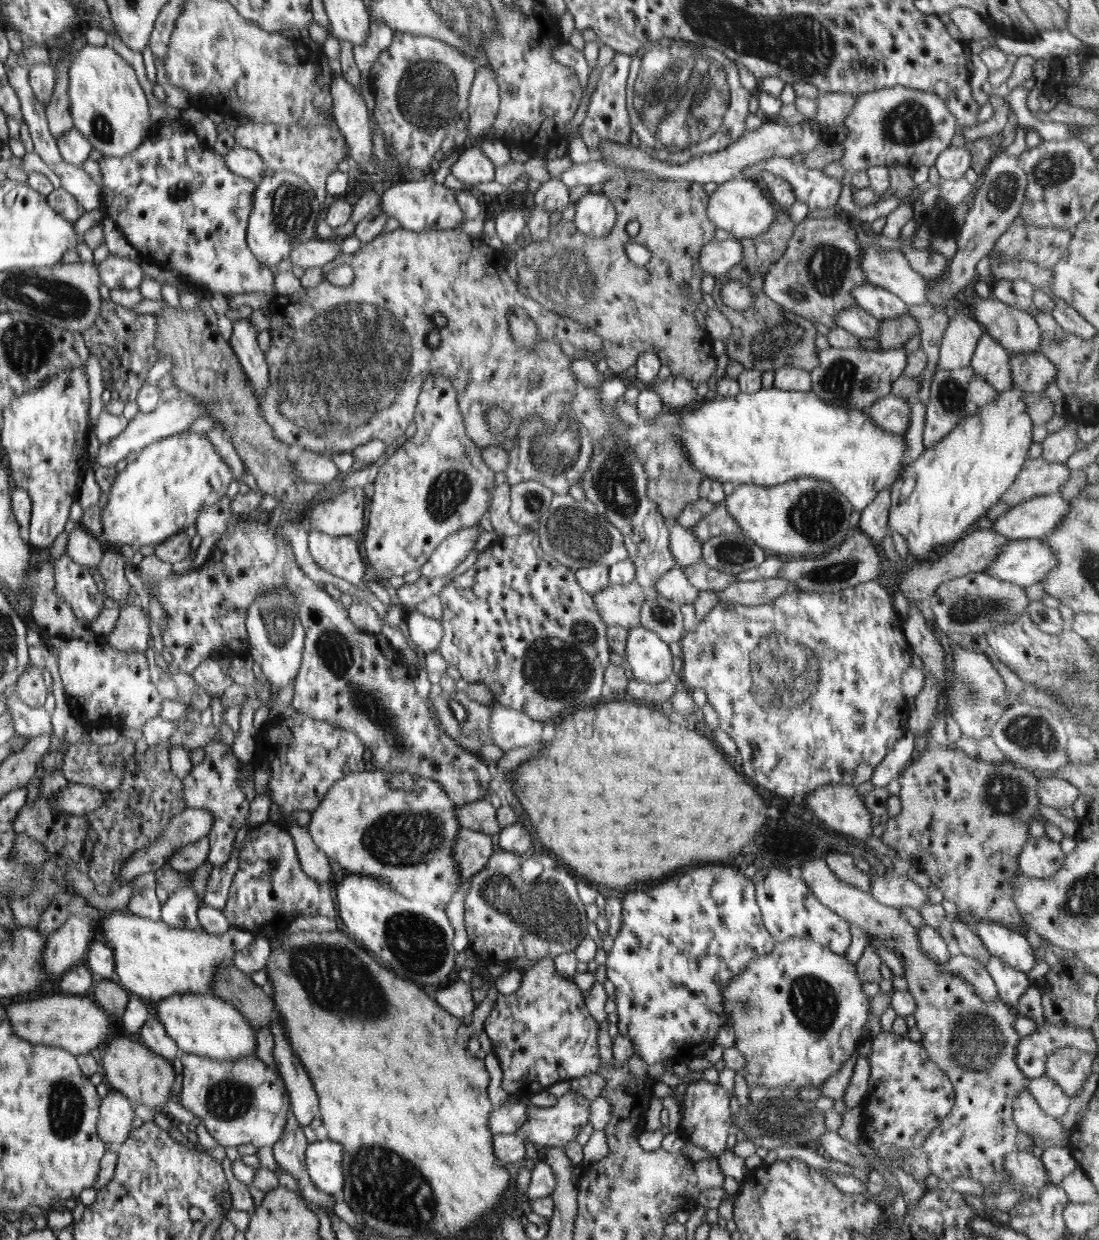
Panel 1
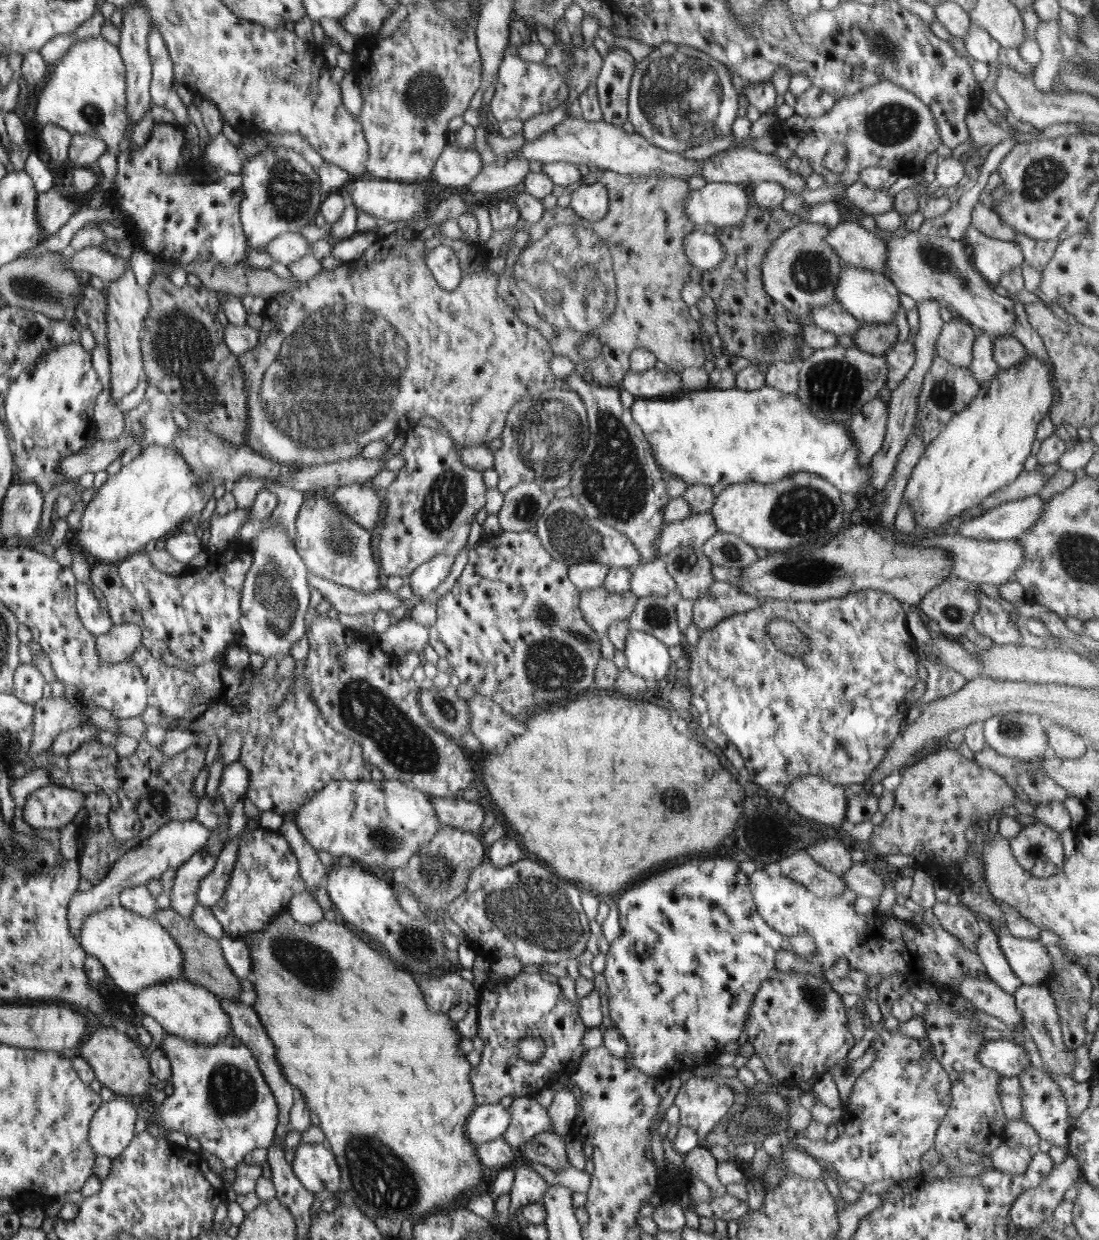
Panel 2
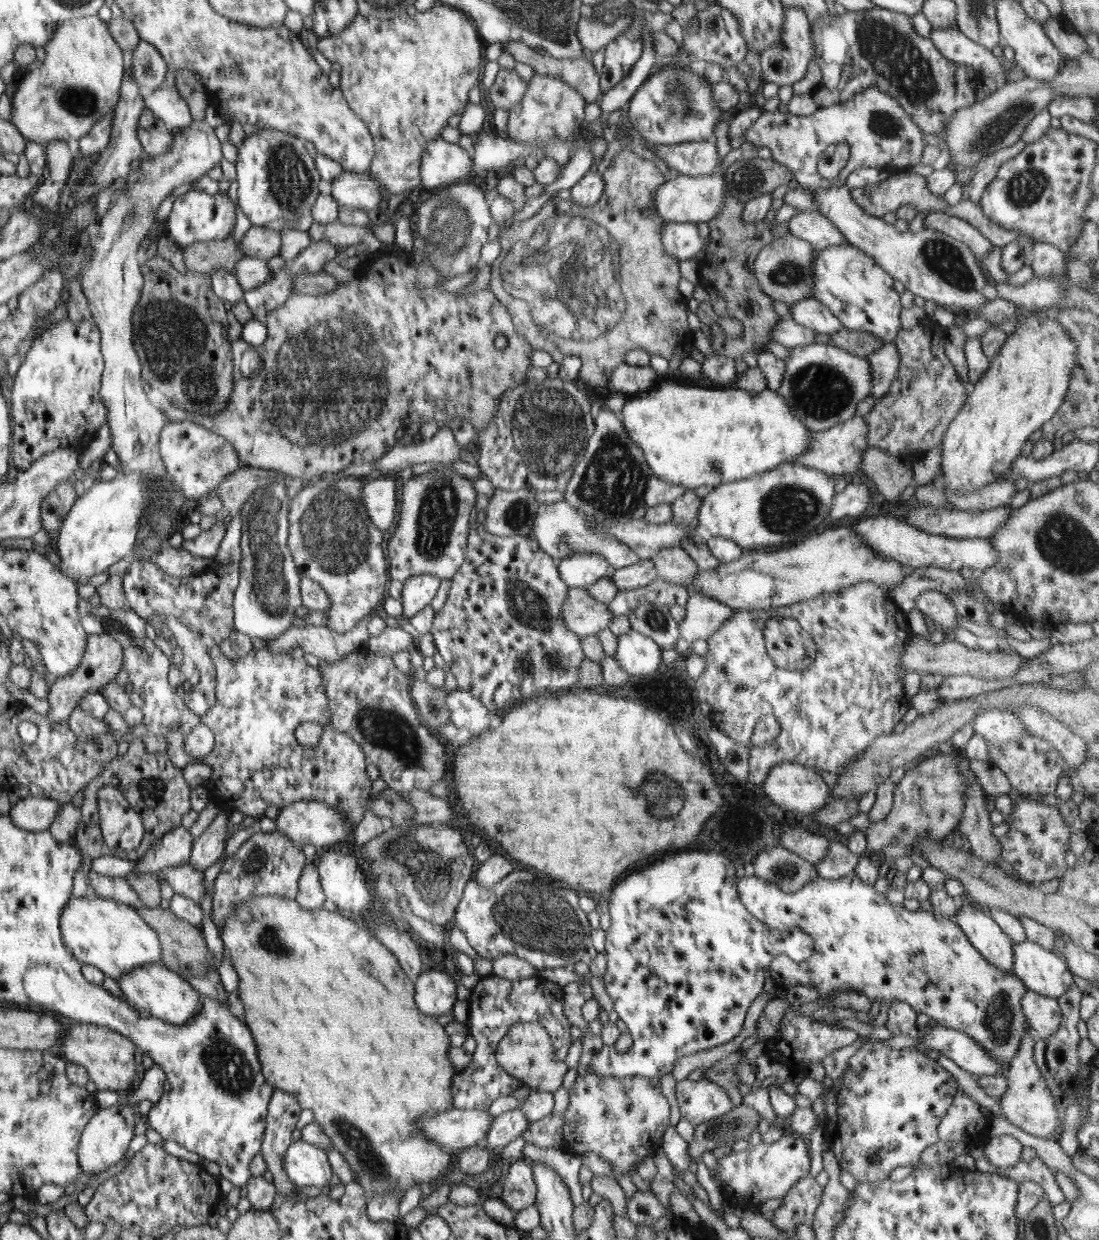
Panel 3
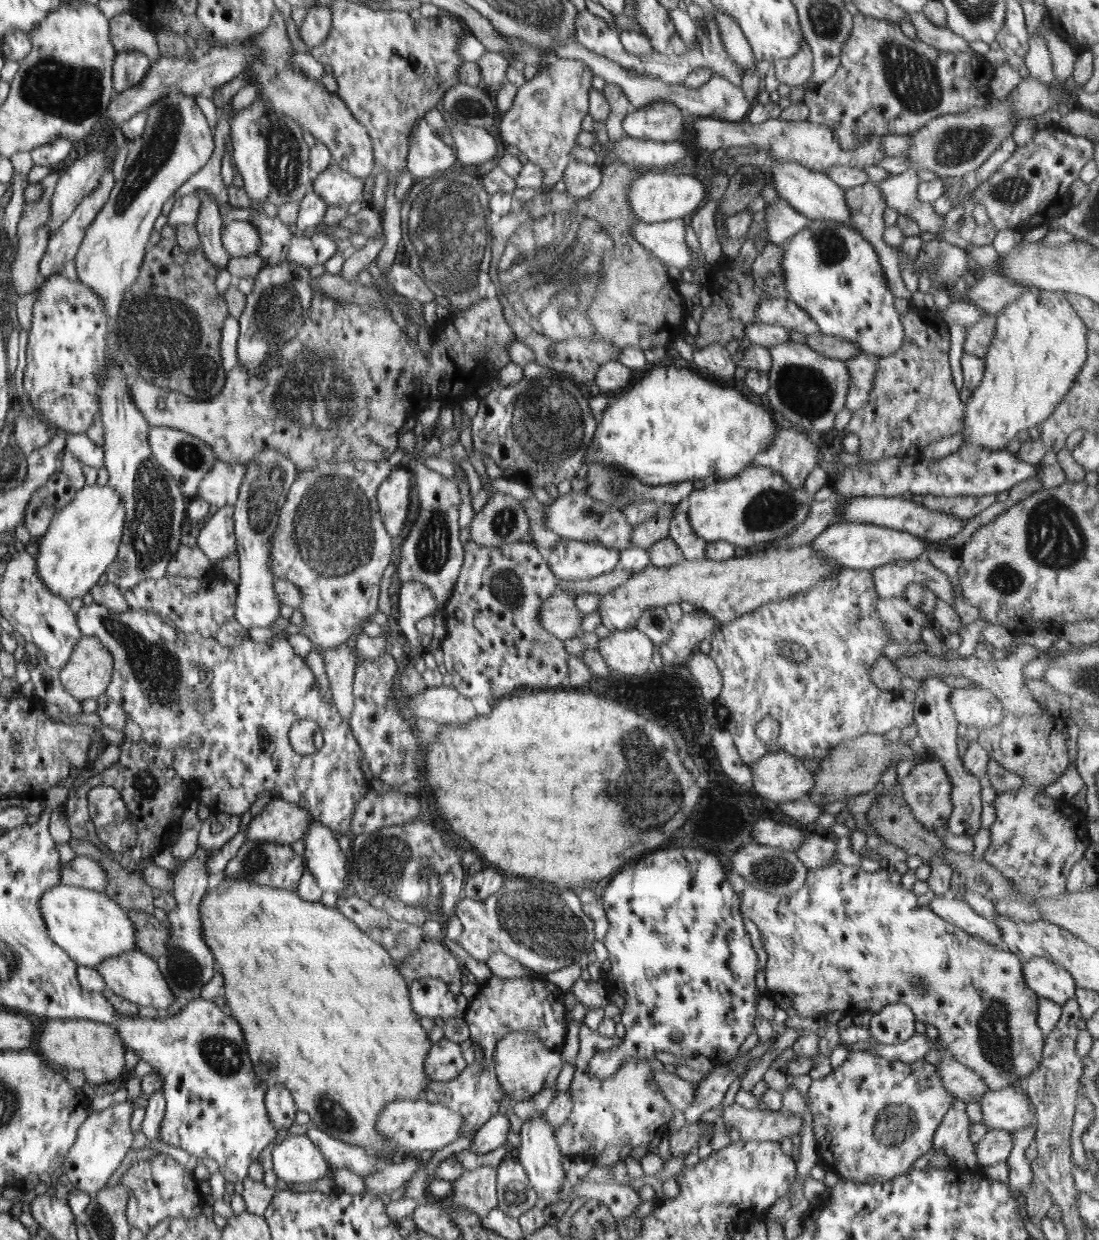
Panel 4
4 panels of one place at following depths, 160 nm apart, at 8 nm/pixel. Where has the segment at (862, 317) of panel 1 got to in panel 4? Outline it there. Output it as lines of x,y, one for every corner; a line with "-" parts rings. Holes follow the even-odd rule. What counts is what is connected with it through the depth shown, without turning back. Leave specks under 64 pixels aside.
770,297
768,300
760,300
755,317
758,324
776,323
778,326
807,335
820,332
818,323
802,307
784,298

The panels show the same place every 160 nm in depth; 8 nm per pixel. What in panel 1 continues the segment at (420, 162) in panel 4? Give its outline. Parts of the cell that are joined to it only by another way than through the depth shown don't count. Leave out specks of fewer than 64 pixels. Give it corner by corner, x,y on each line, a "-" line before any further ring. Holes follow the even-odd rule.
477,145
461,149
461,154
452,166
453,175
464,185
474,186
494,181
495,170
492,162

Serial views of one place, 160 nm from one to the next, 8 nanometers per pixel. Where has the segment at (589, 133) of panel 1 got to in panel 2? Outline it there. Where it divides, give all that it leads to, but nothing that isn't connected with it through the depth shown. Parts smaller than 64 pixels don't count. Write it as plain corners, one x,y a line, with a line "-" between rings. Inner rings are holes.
612,47
604,57
595,85
605,123
623,127
628,121
627,98
635,66
630,52
620,47

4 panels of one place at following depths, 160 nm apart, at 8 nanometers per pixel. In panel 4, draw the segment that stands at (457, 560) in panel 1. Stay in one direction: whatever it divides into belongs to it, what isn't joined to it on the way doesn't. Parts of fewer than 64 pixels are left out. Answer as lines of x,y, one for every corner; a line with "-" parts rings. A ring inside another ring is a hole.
403,581
397,588
398,592
398,625
402,634
408,638
412,653
420,651
421,635
416,630
416,624
421,618
428,616
436,610
437,600
434,598
429,586
418,581

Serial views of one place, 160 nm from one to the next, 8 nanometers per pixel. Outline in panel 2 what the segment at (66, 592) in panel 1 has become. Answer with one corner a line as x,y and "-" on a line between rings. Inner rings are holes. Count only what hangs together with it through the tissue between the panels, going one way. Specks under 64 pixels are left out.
78,582
76,605
86,630
91,634
98,636
112,630
111,616
98,604
98,598
94,590
90,590
89,584

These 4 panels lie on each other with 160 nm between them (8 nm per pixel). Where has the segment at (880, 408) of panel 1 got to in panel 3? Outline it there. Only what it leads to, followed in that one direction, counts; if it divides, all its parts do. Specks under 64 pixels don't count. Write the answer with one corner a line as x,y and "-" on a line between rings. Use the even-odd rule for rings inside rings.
854,415
829,430
810,432
811,444
809,444
809,450
801,454
799,458
795,458
792,463
821,470
827,475
837,474
842,477
850,475
854,477
854,480
862,479
861,462
864,453
870,447
866,437
866,423
865,418
861,415

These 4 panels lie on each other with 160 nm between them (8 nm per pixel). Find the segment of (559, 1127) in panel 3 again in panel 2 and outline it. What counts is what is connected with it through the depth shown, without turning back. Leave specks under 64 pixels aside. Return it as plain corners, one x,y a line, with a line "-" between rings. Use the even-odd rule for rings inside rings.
553,1130
550,1133
539,1133
533,1138
532,1143
537,1146
536,1152
542,1155
538,1160
542,1160
544,1165
552,1171
562,1171
569,1167
567,1159
565,1137
556,1135

